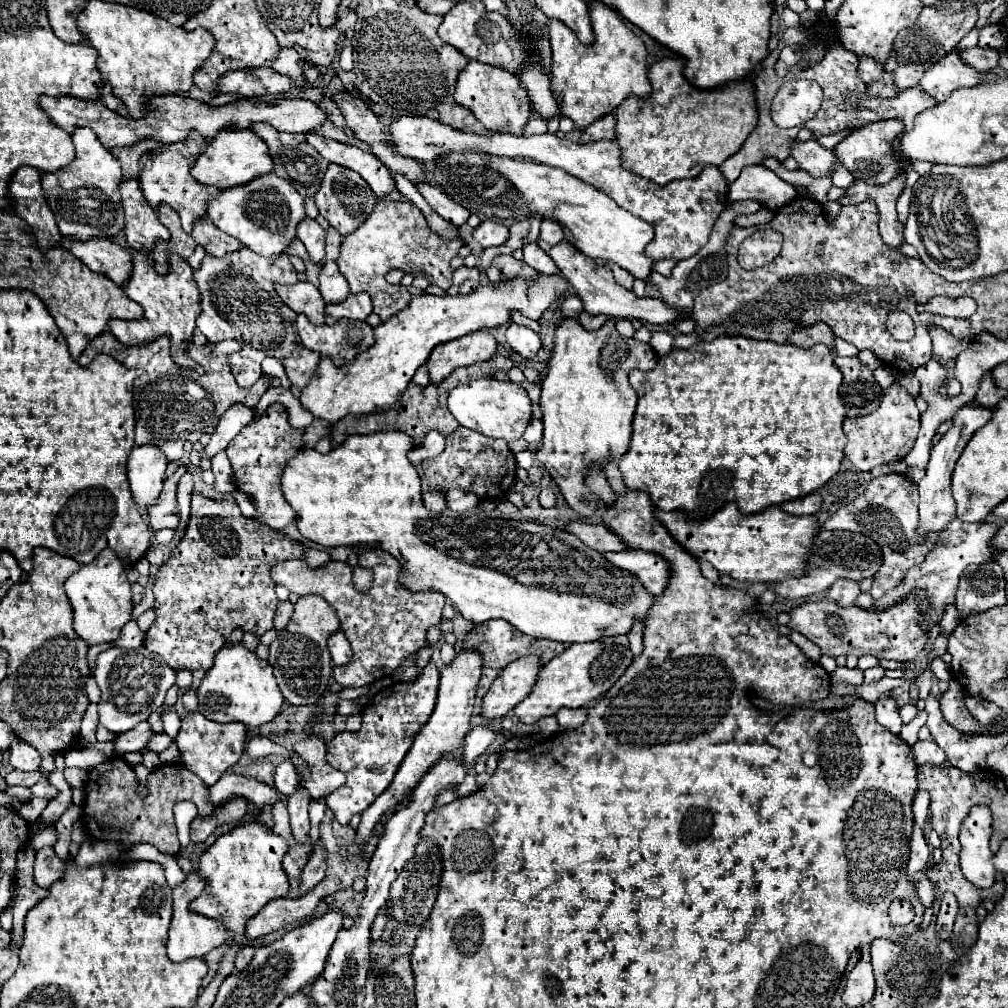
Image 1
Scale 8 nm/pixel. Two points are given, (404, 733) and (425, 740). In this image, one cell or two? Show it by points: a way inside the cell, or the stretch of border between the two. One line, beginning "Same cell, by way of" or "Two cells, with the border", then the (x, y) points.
Two cells, with the border (389, 786), (394, 780), (406, 753), (409, 753), (414, 737), (422, 730), (422, 727), (429, 721), (430, 715), (434, 712), (439, 688)

